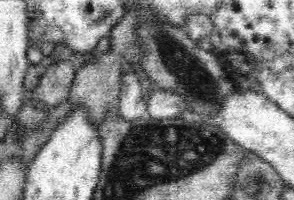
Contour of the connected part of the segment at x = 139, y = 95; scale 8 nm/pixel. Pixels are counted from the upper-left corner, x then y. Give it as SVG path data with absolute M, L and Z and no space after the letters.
M134 73L122 74L121 94L119 97L119 117L128 122L130 119L138 119L147 113L147 102L144 96L147 94L142 89L138 75Z

